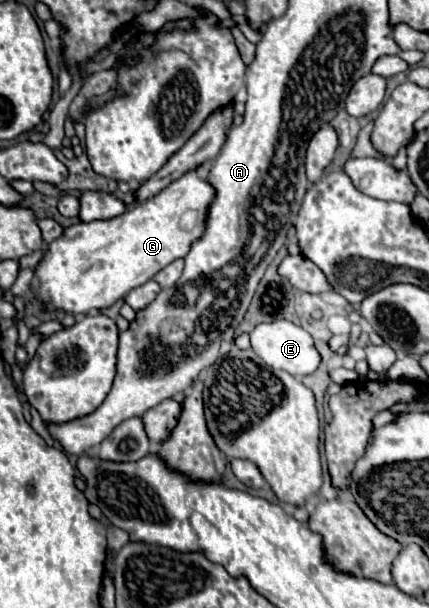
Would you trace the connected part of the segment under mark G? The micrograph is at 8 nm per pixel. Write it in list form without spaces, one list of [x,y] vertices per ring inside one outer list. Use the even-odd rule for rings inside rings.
[[[190,170],[156,196],[144,200],[144,204],[128,208],[120,216],[64,228],[62,236],[46,246],[42,260],[34,268],[36,286],[30,286],[32,294],[46,310],[64,310],[74,316],[110,308],[132,288],[154,278],[172,260],[188,254],[192,242],[204,234],[212,196],[214,188]]]

